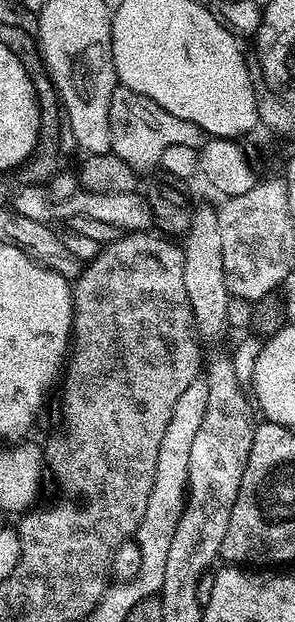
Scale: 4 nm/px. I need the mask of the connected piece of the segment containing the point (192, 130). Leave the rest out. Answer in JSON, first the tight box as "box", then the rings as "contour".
{"box":[110,86,208,174],"contour":[[[121,86],[112,94],[110,124],[110,151],[124,162],[128,162],[128,166],[132,166],[134,172],[139,174],[157,169],[168,146],[188,146],[199,150],[204,147],[208,139],[206,132],[200,130],[196,122],[186,122],[184,118],[176,118],[176,114],[168,114],[164,106],[156,106],[152,98],[136,94]]]}

